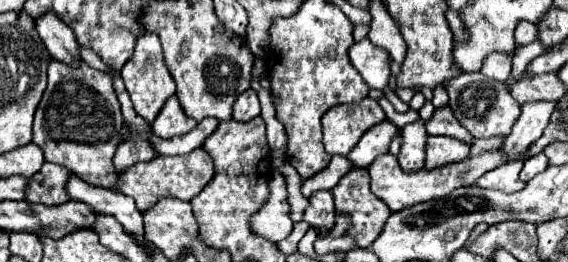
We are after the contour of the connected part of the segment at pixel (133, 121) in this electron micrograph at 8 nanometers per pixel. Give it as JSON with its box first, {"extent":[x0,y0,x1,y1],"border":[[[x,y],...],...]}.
{"extent":[113,72,155,172],"border":[[[113,72],[113,86],[117,92],[117,98],[121,102],[121,110],[123,110],[123,118],[129,122],[131,126],[131,138],[127,142],[123,142],[117,152],[115,152],[115,170],[125,172],[127,168],[131,168],[135,162],[147,162],[151,158],[155,158],[155,150],[149,144],[149,134],[151,132],[151,124],[147,124],[135,110],[131,104],[131,98],[123,86],[123,80],[119,76],[119,72]]]}

